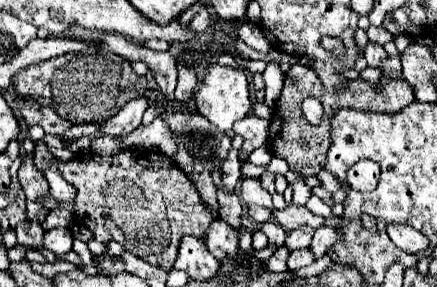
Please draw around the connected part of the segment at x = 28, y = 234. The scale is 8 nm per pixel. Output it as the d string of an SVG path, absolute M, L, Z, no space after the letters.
M24 221L16 227L16 237L18 243L24 247L38 247L40 243L40 225L32 221Z

